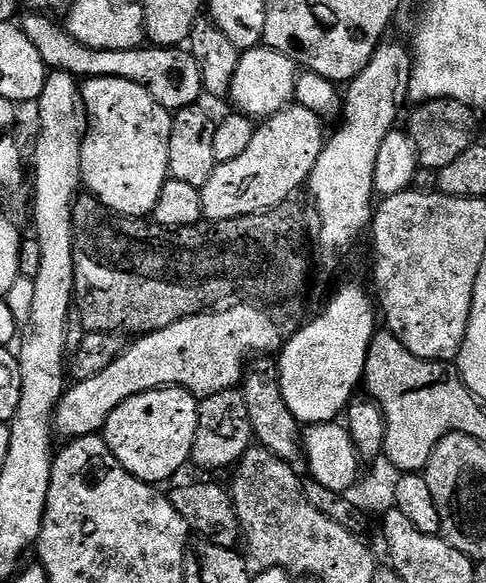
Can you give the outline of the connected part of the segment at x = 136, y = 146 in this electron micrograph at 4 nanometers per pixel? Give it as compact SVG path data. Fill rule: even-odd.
M91 78L81 84L81 103L83 105L83 116L87 121L87 127L84 129L80 147L81 147L81 182L87 189L88 195L96 198L103 207L109 209L114 216L123 216L126 218L145 218L150 215L159 200L159 190L165 185L169 176L169 131L173 125L173 118L169 109L159 106L143 86L135 86L135 82L127 82L127 78Z

